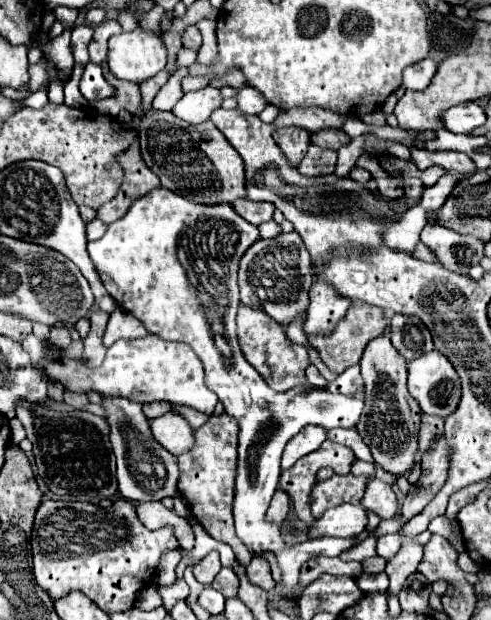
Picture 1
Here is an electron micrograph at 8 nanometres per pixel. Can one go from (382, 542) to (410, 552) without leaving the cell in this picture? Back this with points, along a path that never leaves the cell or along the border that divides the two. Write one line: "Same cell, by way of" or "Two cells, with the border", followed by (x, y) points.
Two cells, with the border (386, 561), (397, 555), (406, 539)

